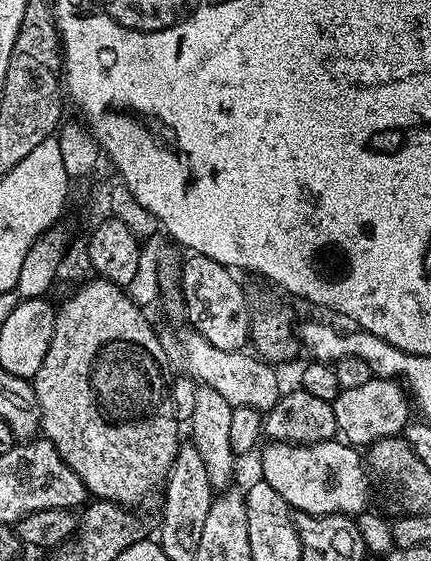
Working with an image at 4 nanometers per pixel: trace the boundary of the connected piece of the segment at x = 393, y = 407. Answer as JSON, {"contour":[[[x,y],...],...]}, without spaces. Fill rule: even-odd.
{"contour":[[[372,376],[363,386],[343,389],[332,403],[339,433],[348,444],[358,448],[372,445],[381,437],[399,435],[410,422],[412,413],[405,387],[398,380],[386,377]]]}

